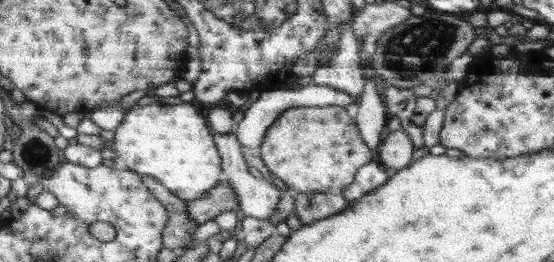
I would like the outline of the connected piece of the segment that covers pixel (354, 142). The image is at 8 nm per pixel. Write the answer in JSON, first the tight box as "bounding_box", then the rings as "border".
{"bounding_box":[257,105,373,193],"border":[[[339,105],[327,106],[298,106],[288,108],[280,114],[262,140],[257,154],[260,155],[269,172],[279,177],[294,193],[324,193],[340,192],[353,182],[355,173],[361,166],[373,158],[373,150],[368,147],[365,140],[359,136],[355,120],[347,116],[345,107]]]}

